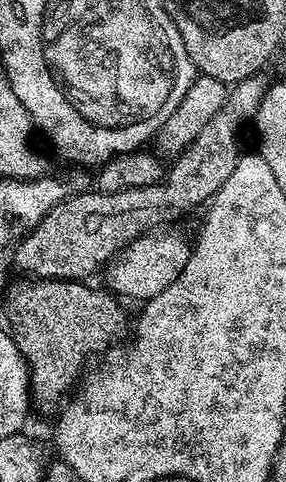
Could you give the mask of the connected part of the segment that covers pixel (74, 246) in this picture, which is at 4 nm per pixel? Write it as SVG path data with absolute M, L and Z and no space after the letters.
M255 73L247 80L236 83L229 90L229 99L223 104L219 112L215 112L213 119L208 122L207 128L199 132L195 142L192 142L181 155L172 163L173 166L164 171L161 181L144 186L143 188L131 188L123 192L114 194L103 194L92 192L93 194L77 194L60 202L34 230L29 231L24 238L16 243L17 266L22 270L22 275L33 278L63 278L66 280L85 280L88 274L93 274L102 269L110 260L117 257L130 242L136 238L150 232L160 231L168 222L177 222L188 210L193 210L196 206L204 207L227 184L227 176L235 172L237 159L241 157L242 147L237 147L237 137L241 134L241 129L245 126L245 121L256 119L259 104L263 104L265 91L269 89L270 79L261 78L260 73Z

